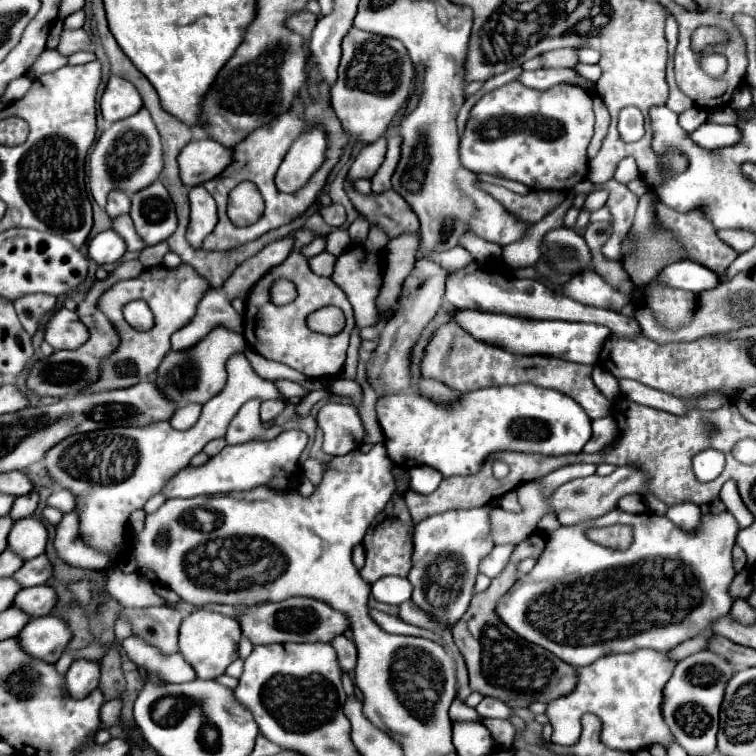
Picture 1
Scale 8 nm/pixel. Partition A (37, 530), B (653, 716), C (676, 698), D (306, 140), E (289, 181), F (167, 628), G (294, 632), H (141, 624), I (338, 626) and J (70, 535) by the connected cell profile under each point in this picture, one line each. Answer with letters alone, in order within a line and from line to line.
A
B
C
D E
F H
G I
J

